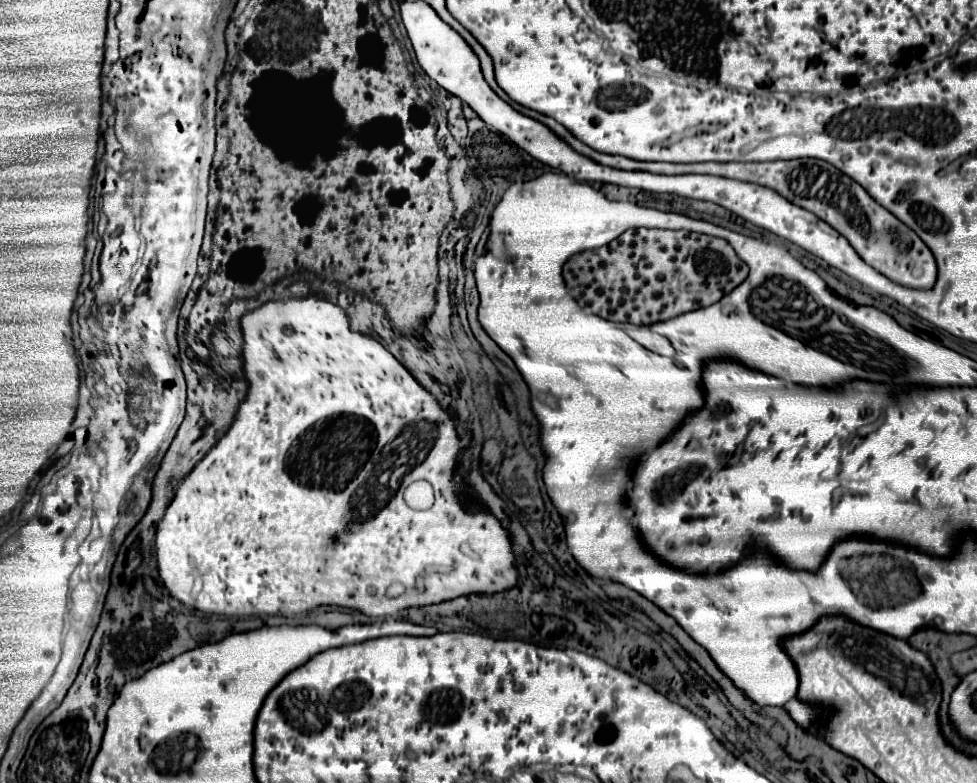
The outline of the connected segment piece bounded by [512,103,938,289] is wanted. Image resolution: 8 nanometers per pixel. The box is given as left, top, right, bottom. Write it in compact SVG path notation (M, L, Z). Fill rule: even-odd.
M518 103L512 105L516 111L526 113L528 117L548 125L558 137L562 137L572 149L578 153L602 163L610 165L616 169L626 169L626 171L652 171L652 173L666 173L666 175L680 175L680 173L710 173L710 175L720 175L720 177L730 177L730 179L740 179L740 181L750 181L758 183L764 187L770 187L778 191L782 197L786 197L790 203L808 209L828 225L832 225L840 235L848 239L848 243L856 249L856 253L876 271L886 275L898 285L912 287L912 289L932 289L936 283L936 261L932 251L924 245L918 235L908 229L902 221L898 221L890 211L880 207L866 191L860 187L856 181L852 181L848 175L838 171L834 165L828 161L820 159L792 159L792 161L768 161L768 163L656 163L656 161L636 161L620 155L606 155L600 151L594 151L586 143L578 141L564 125L554 121L548 115L542 115L538 111L526 109Z

